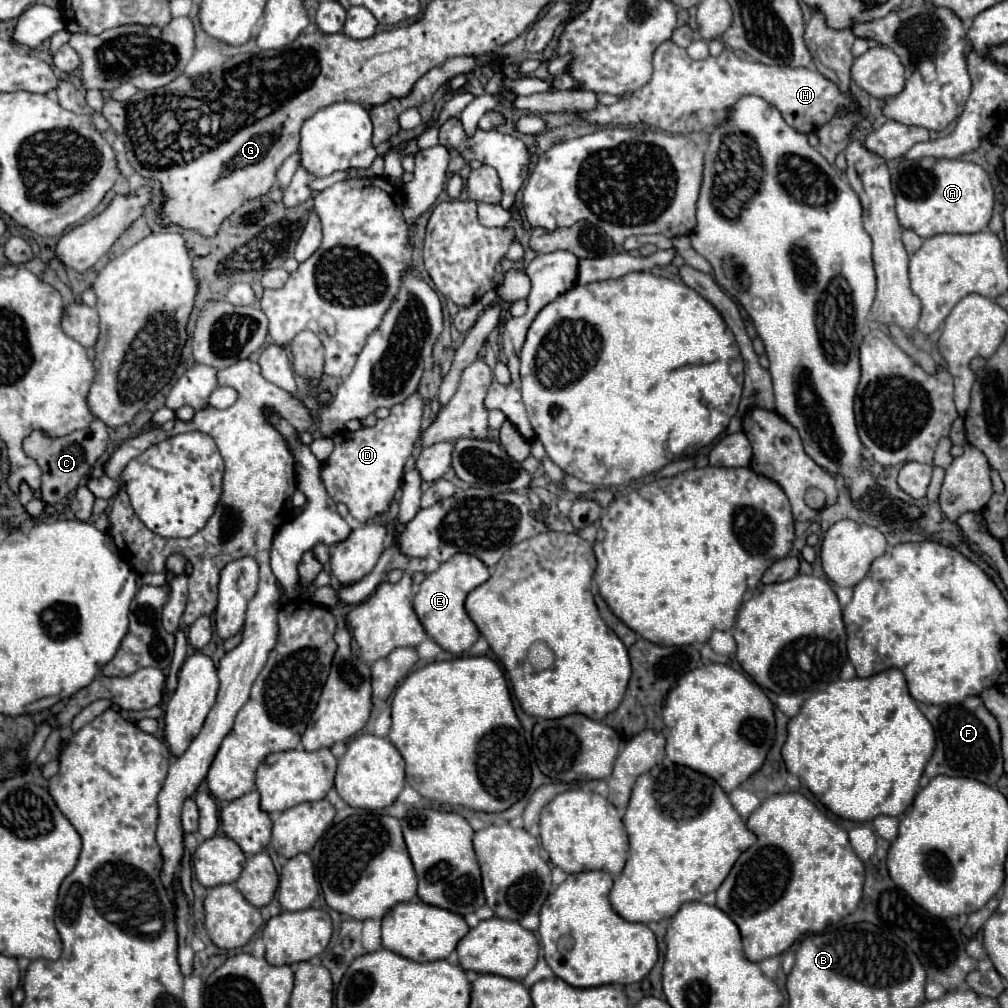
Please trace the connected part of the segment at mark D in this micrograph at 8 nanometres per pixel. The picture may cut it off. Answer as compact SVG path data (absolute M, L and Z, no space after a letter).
M413 393L403 403L393 405L391 415L387 419L379 419L375 427L363 427L353 433L341 431L333 435L335 449L321 467L321 479L333 501L345 503L355 519L367 521L369 517L387 511L391 505L393 495L401 485L403 465L413 453L421 435L419 431L423 421L423 407L423 395Z

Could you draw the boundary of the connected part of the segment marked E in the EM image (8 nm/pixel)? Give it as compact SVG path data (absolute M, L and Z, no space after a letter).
M457 553L449 561L441 563L437 571L429 573L419 585L419 591L413 601L413 609L419 621L423 623L427 635L435 639L445 651L453 655L465 653L479 639L479 631L465 611L465 597L475 587L483 585L487 579L489 579L489 569L481 559L467 553Z

